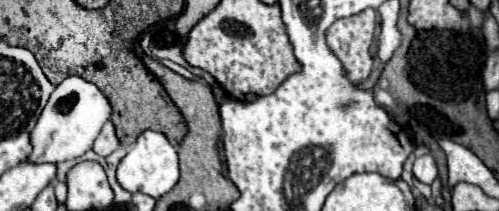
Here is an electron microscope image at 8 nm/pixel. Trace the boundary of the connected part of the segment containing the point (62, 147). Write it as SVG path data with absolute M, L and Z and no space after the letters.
M76 75L66 77L54 89L54 93L50 95L50 101L46 103L44 111L38 117L36 127L30 131L32 151L26 161L60 163L60 161L76 159L84 155L92 147L98 131L102 129L102 123L106 123L108 119L110 119L110 103L102 95L102 91L98 91L94 83L88 83L82 77L76 77Z

